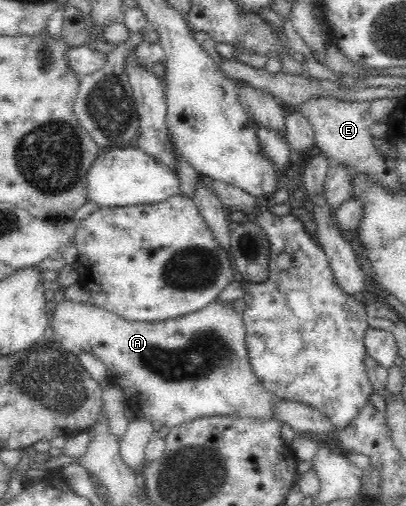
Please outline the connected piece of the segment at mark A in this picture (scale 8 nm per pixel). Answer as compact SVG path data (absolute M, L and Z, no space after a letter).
M221 298L215 299L214 302L211 302L207 307L203 309L194 311L194 313L181 315L179 318L174 319L165 319L164 321L159 322L135 322L135 321L126 321L118 316L115 312L107 311L106 309L97 307L91 303L77 303L74 301L69 301L63 299L62 302L55 303L52 311L53 319L51 319L51 327L53 327L53 339L57 344L59 344L59 349L67 354L75 354L87 352L92 353L105 363L107 368L107 377L106 380L110 383L118 385L123 390L124 396L126 397L127 407L134 411L135 414L142 413L147 419L134 421L129 421L125 433L119 438L119 454L123 458L123 462L127 467L132 470L138 471L141 469L142 464L144 463L144 449L149 441L150 437L153 435L153 429L149 421L158 421L161 426L166 425L167 427L175 427L179 423L185 421L189 422L198 417L205 416L226 416L226 415L235 415L239 418L255 418L255 419L276 419L274 415L274 403L277 401L277 397L273 395L261 382L260 379L254 374L254 371L251 367L251 362L249 359L247 344L246 344L246 329L244 328L244 322L242 315L238 315L233 308L233 303L223 301Z

